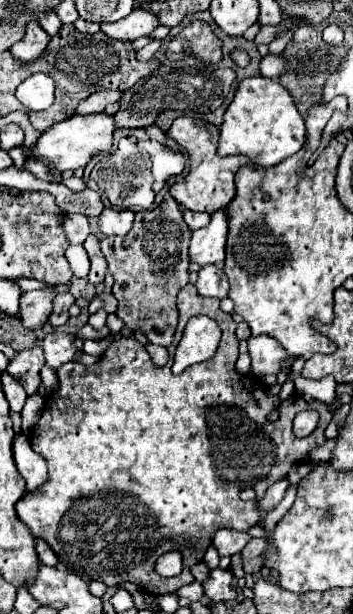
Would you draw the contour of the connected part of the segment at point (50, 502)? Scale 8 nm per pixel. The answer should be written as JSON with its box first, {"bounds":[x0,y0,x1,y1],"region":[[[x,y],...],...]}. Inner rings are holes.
{"bounds":[16,285,332,595],"region":[[[186,285],[180,293],[178,293],[178,311],[180,311],[180,321],[178,321],[178,329],[176,329],[176,341],[172,343],[170,349],[170,359],[164,367],[156,367],[152,363],[152,357],[150,353],[146,351],[146,347],[136,341],[134,337],[122,337],[120,341],[112,341],[112,345],[104,351],[102,359],[98,363],[98,369],[96,365],[92,367],[86,367],[78,361],[70,361],[70,363],[64,363],[56,373],[58,373],[58,391],[50,395],[50,399],[46,399],[46,405],[42,409],[42,417],[38,421],[38,425],[32,429],[30,433],[30,445],[36,453],[40,453],[46,463],[48,463],[48,481],[46,485],[42,485],[42,489],[34,491],[34,493],[26,493],[18,503],[16,503],[16,513],[18,517],[22,519],[22,523],[26,523],[26,527],[30,529],[32,537],[34,539],[44,539],[52,551],[56,553],[56,557],[60,559],[60,563],[64,563],[72,573],[76,573],[78,577],[82,579],[98,579],[98,581],[104,581],[108,587],[120,583],[120,581],[130,581],[130,583],[136,583],[140,589],[144,589],[146,593],[150,595],[164,595],[164,593],[176,593],[180,587],[188,585],[194,581],[192,573],[190,573],[190,567],[200,563],[204,553],[206,553],[206,547],[212,543],[214,539],[214,533],[222,527],[232,527],[236,531],[248,531],[252,525],[258,523],[258,509],[256,509],[256,503],[254,501],[242,501],[240,499],[240,491],[242,489],[254,489],[256,491],[256,499],[262,499],[266,489],[270,485],[274,485],[276,481],[280,481],[292,467],[296,465],[302,465],[310,451],[320,447],[322,443],[326,443],[326,435],[324,435],[324,429],[328,427],[330,419],[332,419],[332,411],[328,409],[326,403],[322,401],[312,401],[312,403],[306,403],[302,395],[294,393],[290,395],[288,399],[280,399],[276,395],[268,395],[268,389],[264,383],[252,379],[252,377],[246,377],[246,375],[240,375],[236,371],[236,359],[238,359],[238,339],[234,335],[236,331],[236,323],[232,319],[230,313],[224,313],[218,305],[216,299],[208,299],[208,297],[200,297],[196,287],[194,285]],[[196,315],[206,315],[206,317],[212,317],[220,329],[222,329],[222,339],[220,339],[220,345],[218,345],[218,351],[212,359],[204,361],[204,363],[198,363],[198,365],[192,365],[188,367],[182,375],[174,375],[172,373],[172,349],[174,345],[178,343],[178,335],[182,335],[184,331],[184,325],[188,321],[188,317],[196,317]],[[278,409],[278,419],[276,421],[270,421],[268,415]],[[306,409],[316,409],[320,413],[320,425],[318,429],[308,435],[308,437],[302,437],[298,439],[294,433],[292,433],[292,419],[298,411],[306,411]],[[168,551],[180,551],[182,557],[184,557],[184,571],[178,575],[178,577],[162,577],[156,573],[154,565],[156,565],[156,559]]]}

